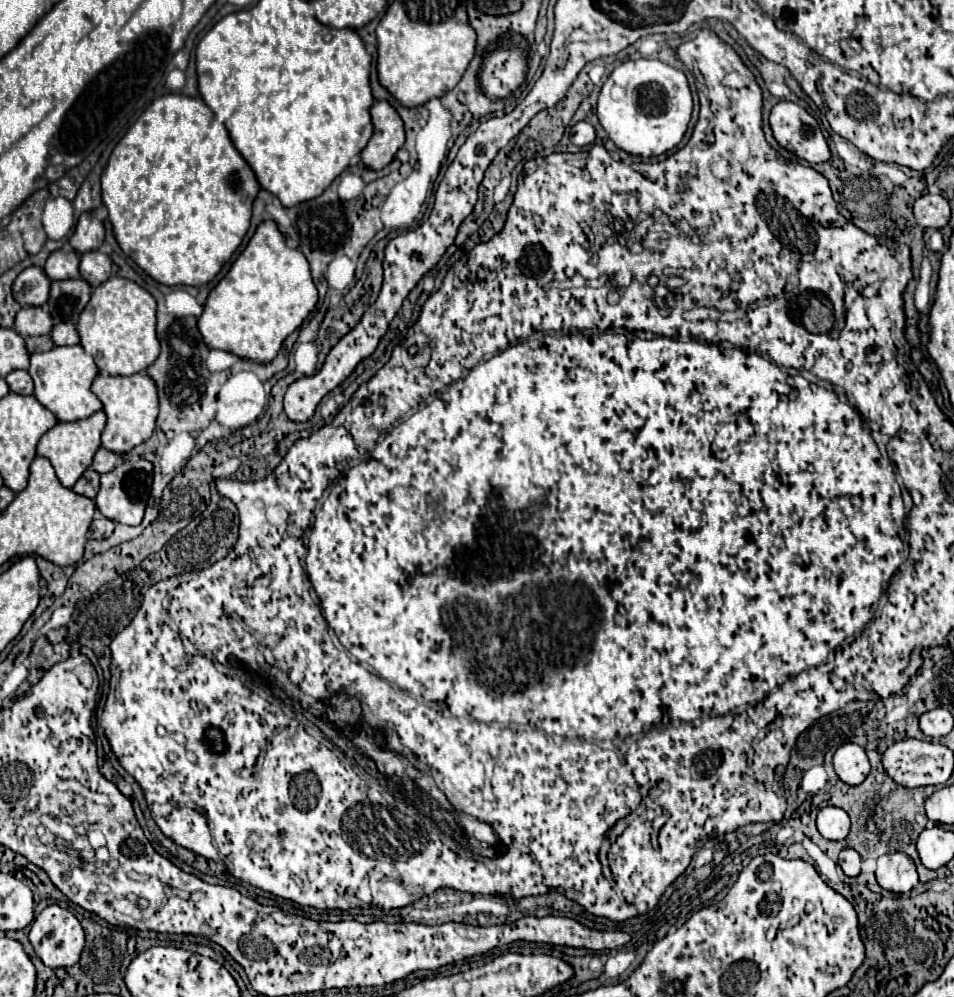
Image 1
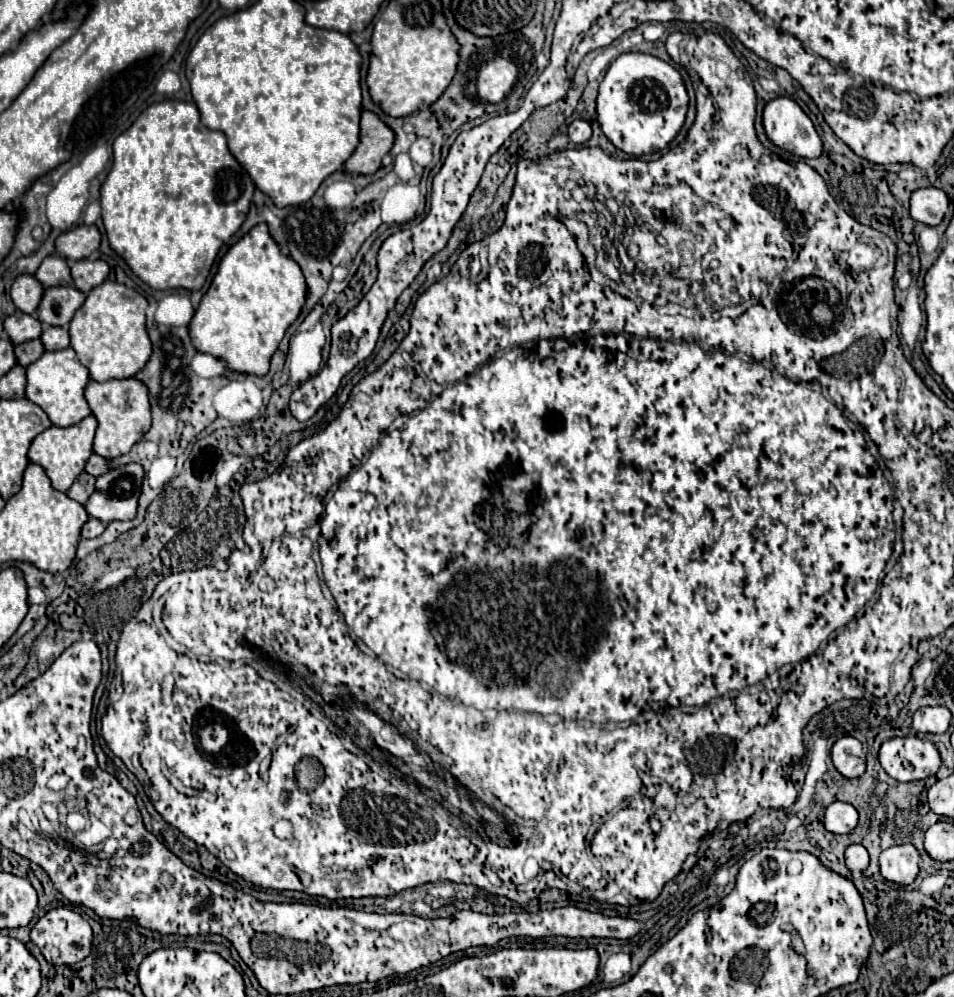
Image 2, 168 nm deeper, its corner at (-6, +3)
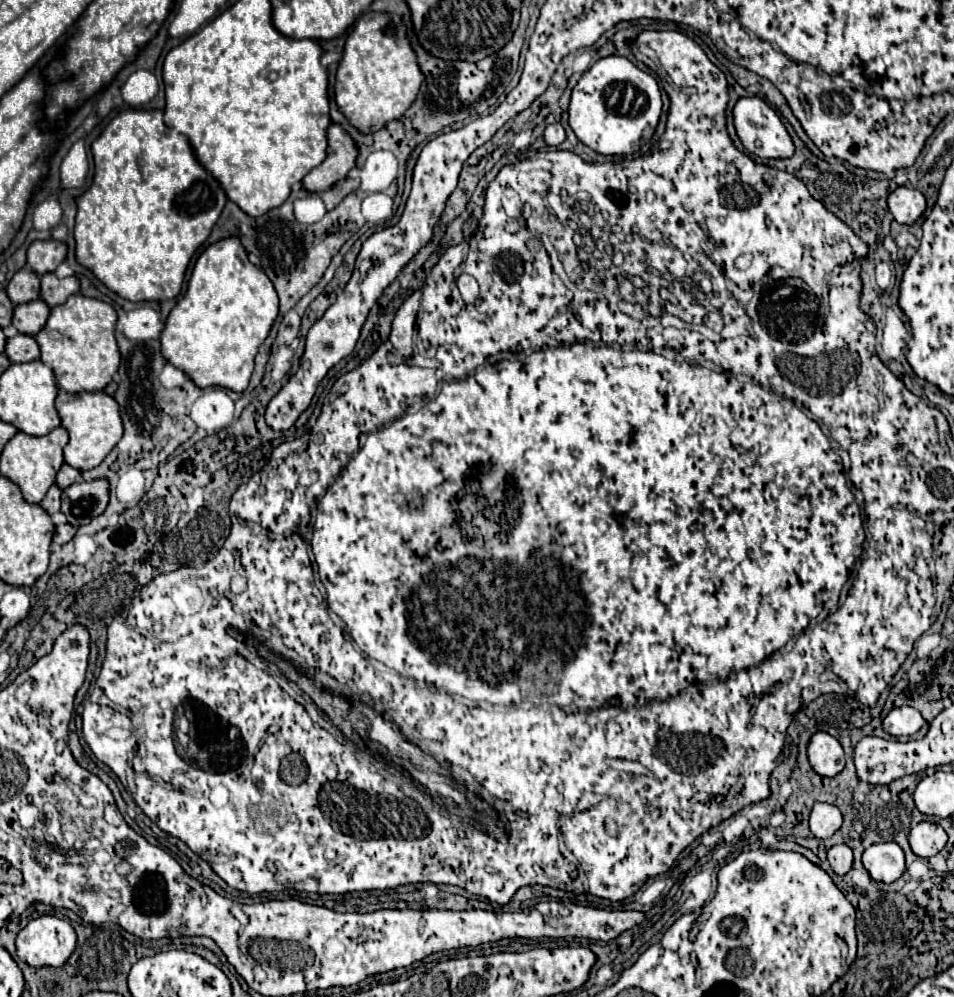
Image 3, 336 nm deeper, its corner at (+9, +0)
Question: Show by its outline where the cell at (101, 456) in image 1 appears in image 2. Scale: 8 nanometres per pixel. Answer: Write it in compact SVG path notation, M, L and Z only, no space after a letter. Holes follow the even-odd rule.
M92 454L90 460L86 462L86 472L88 474L94 474L94 476L100 476L104 472L108 472L108 460L98 456L98 454Z

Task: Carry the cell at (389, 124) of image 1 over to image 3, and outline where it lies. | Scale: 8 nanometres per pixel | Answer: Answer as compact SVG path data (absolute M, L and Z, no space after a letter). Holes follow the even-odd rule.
M339 125L327 129L327 157L321 165L311 169L303 177L303 189L309 193L323 193L331 189L337 181L345 179L347 171L355 167L357 147L353 139Z

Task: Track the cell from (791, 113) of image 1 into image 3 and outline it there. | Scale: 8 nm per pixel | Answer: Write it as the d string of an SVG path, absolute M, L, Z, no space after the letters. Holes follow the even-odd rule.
M741 97L735 107L733 107L733 125L737 131L737 137L741 139L743 147L757 155L757 157L765 157L765 159L781 159L781 157L791 157L795 153L793 141L787 133L787 129L783 127L781 119L777 117L777 113L759 97Z

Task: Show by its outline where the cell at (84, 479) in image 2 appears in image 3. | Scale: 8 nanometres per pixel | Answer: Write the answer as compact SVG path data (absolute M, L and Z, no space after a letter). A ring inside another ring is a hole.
M53 485L53 487L47 491L47 495L45 495L43 501L41 501L41 507L43 507L49 515L53 515L53 513L59 511L59 507L61 507L61 489L59 489L57 485Z

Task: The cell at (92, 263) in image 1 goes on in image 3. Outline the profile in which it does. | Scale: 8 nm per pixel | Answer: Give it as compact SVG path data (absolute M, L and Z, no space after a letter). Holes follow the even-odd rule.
M53 273L41 275L41 301L45 301L49 307L65 303L71 295L79 291L79 281L75 277L57 279Z

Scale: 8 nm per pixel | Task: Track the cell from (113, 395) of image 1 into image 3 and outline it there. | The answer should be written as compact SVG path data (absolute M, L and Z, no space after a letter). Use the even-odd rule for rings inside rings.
M59 391L55 399L55 409L59 413L61 427L65 427L69 433L69 443L63 449L63 459L67 465L71 465L77 471L87 471L87 469L97 467L123 435L117 401L105 395L103 391L77 393L77 395Z

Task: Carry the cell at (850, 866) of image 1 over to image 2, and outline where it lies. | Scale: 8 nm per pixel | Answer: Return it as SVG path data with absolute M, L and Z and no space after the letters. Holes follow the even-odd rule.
M850 844L846 848L846 866L852 872L864 872L868 868L868 852L860 844Z

